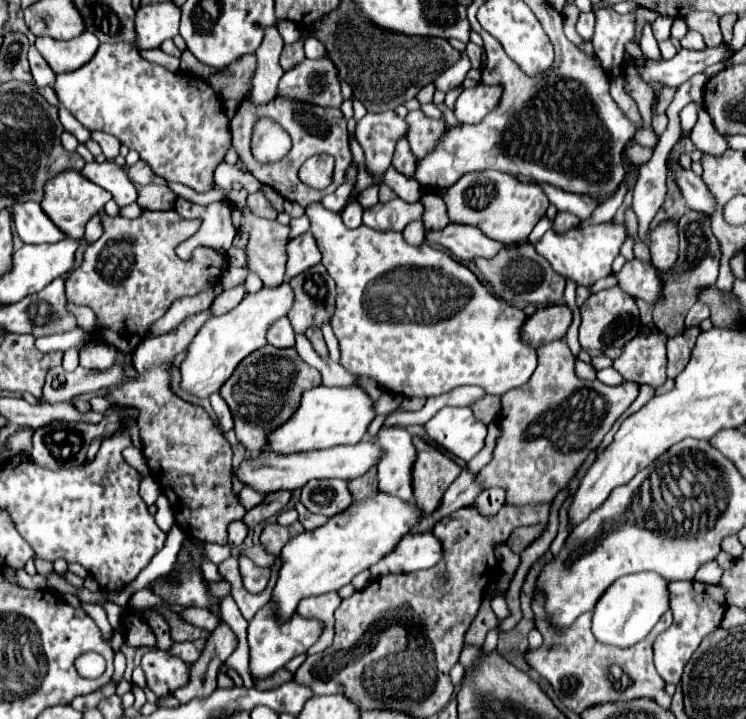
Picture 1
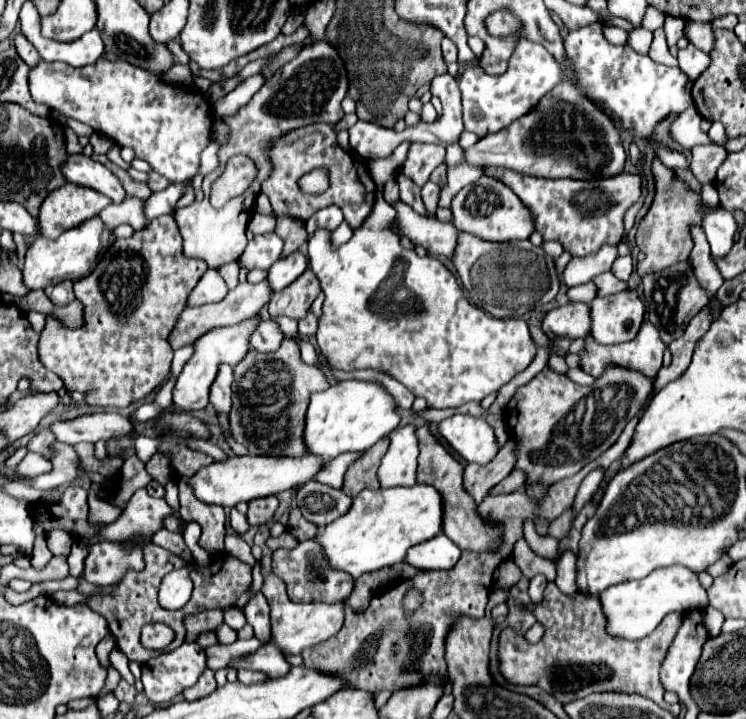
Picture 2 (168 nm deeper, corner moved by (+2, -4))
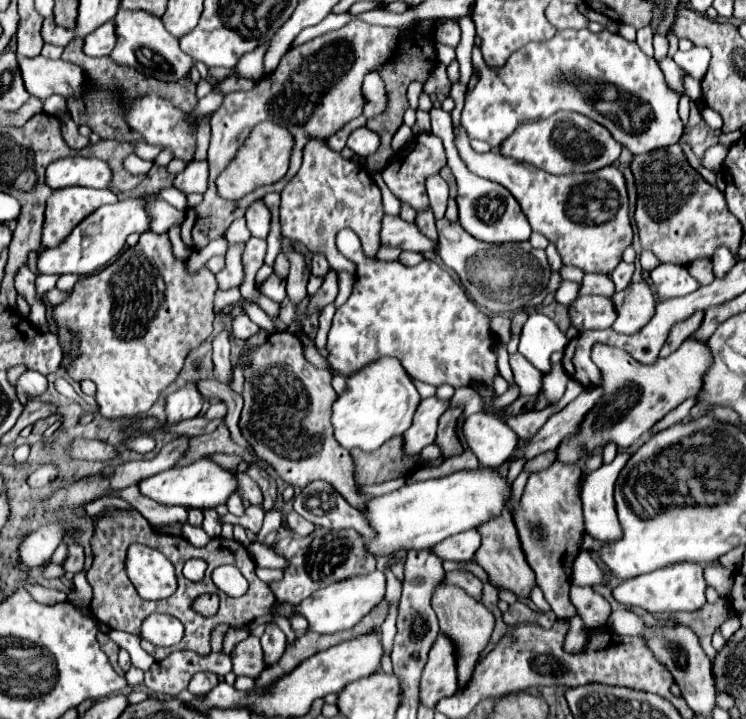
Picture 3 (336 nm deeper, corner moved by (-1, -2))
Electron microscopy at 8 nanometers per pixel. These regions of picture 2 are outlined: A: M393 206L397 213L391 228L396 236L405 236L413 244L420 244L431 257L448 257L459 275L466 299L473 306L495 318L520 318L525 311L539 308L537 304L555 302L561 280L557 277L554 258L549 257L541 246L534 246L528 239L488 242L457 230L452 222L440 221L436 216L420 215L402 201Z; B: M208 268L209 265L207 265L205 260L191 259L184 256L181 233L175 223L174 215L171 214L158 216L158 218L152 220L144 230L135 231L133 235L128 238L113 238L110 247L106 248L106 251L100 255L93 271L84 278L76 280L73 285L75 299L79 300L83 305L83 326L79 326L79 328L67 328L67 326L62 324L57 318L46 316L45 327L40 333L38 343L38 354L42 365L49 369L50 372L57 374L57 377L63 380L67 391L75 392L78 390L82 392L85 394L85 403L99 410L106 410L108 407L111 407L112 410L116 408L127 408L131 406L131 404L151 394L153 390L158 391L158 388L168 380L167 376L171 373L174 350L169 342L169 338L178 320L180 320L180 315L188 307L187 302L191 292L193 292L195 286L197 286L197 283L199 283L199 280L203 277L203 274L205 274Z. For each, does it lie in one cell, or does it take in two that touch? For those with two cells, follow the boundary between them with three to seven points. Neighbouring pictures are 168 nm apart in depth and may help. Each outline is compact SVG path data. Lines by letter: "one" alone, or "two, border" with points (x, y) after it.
A: two, border (460, 231), (456, 238), (456, 246), (449, 258)
B: one

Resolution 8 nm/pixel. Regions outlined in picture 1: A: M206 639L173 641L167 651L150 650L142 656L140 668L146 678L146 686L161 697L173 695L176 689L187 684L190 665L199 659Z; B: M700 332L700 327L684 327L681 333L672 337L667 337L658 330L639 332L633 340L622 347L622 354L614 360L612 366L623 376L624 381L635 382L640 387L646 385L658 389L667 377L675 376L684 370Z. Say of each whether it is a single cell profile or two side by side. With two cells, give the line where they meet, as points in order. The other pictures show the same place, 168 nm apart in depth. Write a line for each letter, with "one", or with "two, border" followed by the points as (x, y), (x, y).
A: two, border (167, 651), (169, 654), (180, 656), (189, 665)
B: two, border (668, 337), (665, 343), (665, 356), (667, 358), (666, 371), (669, 375)

